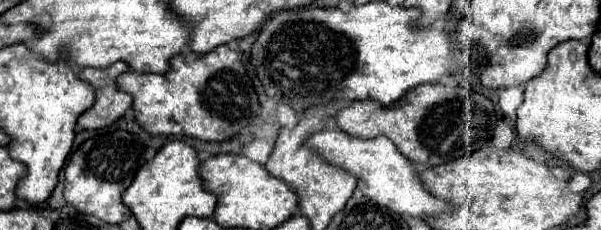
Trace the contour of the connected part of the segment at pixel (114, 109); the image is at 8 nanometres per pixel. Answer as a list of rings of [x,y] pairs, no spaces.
[[[119,61],[105,69],[85,67],[81,71],[81,77],[95,87],[95,95],[97,95],[93,109],[85,111],[77,121],[83,129],[109,127],[117,119],[121,119],[127,109],[131,109],[133,97],[117,87],[117,77],[127,69],[129,65],[125,61]]]

